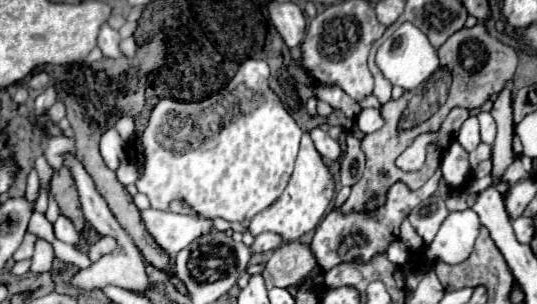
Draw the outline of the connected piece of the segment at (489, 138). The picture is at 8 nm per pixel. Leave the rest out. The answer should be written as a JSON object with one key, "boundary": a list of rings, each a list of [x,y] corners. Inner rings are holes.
{"boundary":[[[479,112],[477,118],[479,118],[479,124],[481,124],[481,142],[493,144],[495,134],[497,134],[497,126],[495,126],[491,112]]]}

